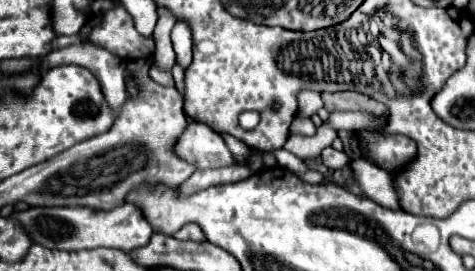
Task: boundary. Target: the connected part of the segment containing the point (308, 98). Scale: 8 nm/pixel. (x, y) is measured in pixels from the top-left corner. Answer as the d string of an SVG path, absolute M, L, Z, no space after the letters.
M303 90L303 92L299 92L299 110L297 110L299 116L311 116L311 114L315 114L319 108L323 108L321 94L319 94L319 92L313 92L313 90Z

